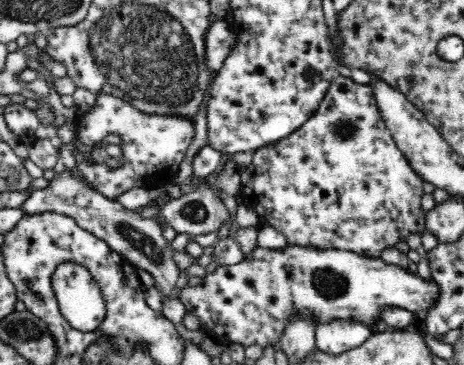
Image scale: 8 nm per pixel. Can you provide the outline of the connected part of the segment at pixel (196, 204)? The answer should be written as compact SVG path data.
M199 185L197 188L188 194L184 194L179 198L172 199L165 204L160 205L160 212L177 234L210 234L217 232L223 222L229 218L228 209L220 200L216 192L207 186Z

